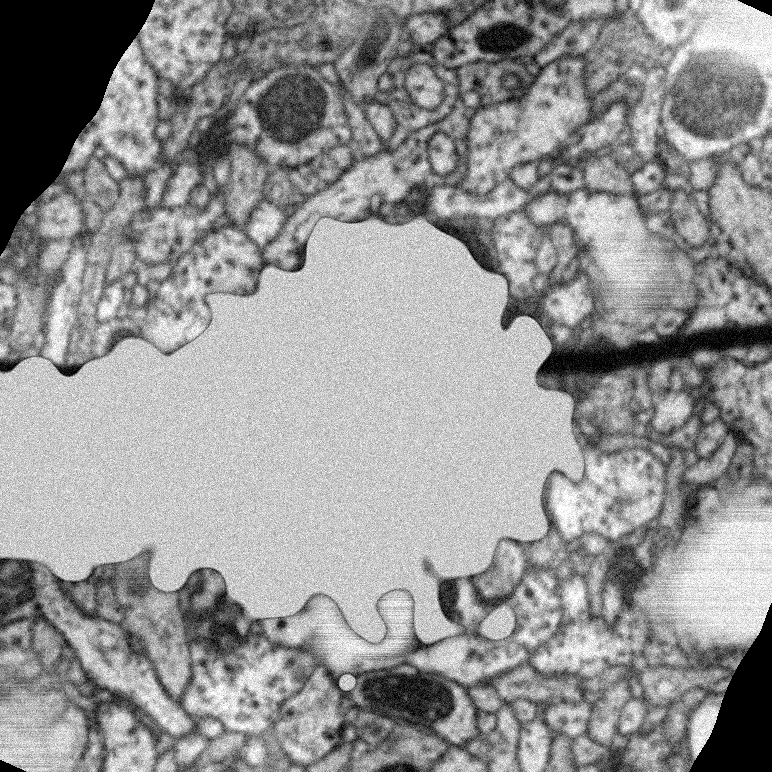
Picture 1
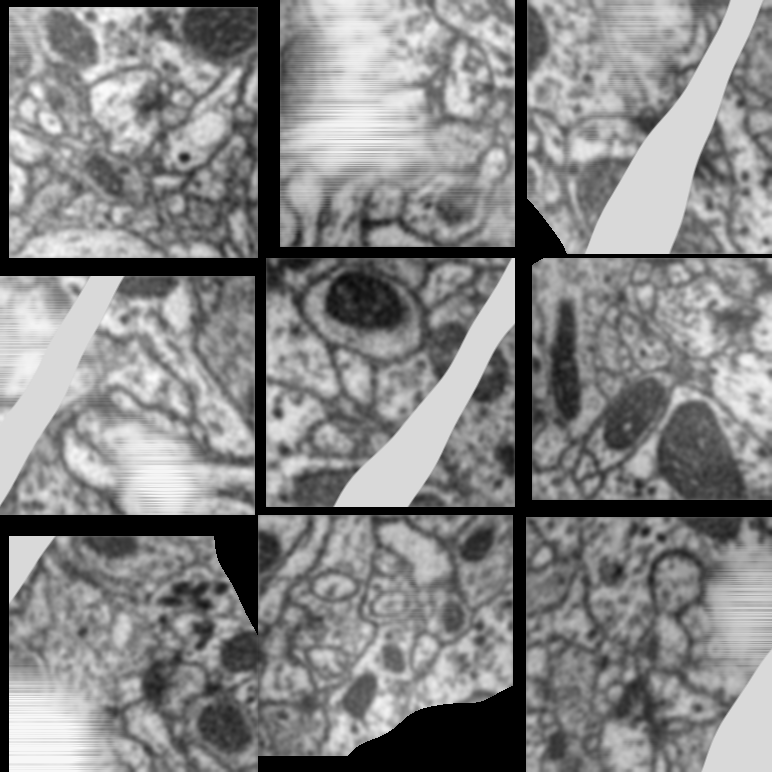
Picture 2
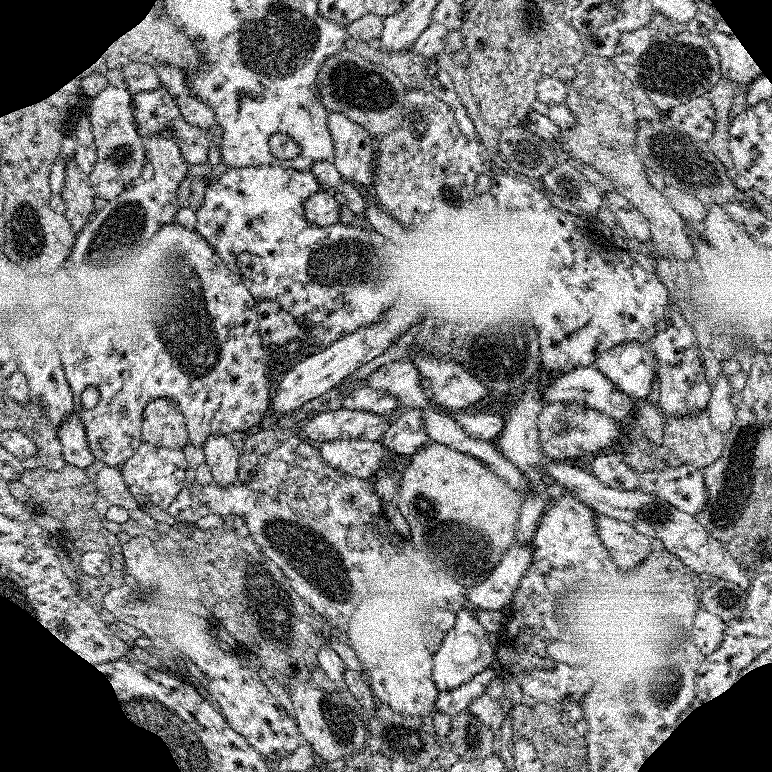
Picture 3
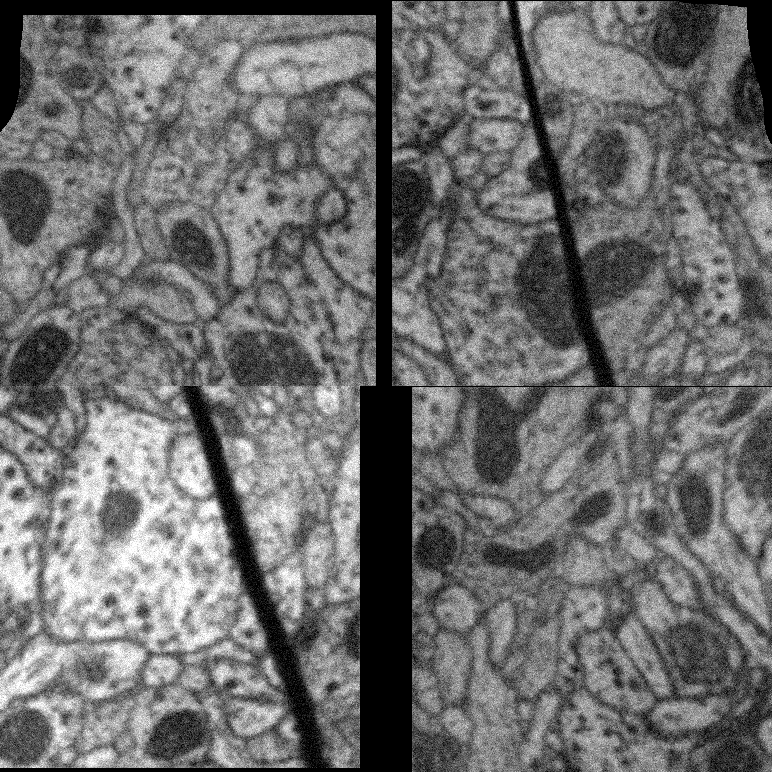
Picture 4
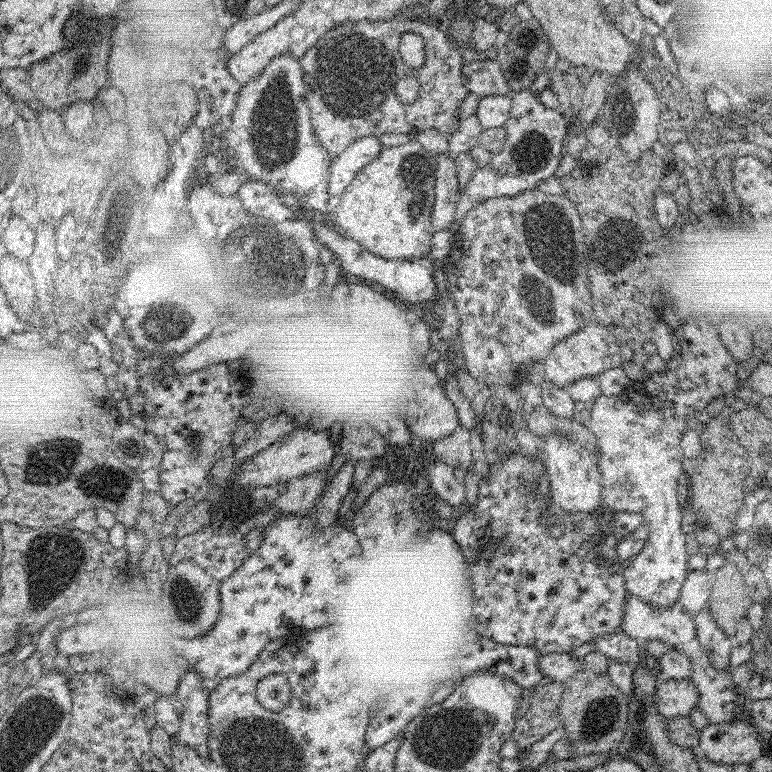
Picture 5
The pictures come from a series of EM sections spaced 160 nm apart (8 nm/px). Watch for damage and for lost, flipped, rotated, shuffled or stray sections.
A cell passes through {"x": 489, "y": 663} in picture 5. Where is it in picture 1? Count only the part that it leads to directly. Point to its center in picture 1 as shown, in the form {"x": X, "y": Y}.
{"x": 447, "y": 708}

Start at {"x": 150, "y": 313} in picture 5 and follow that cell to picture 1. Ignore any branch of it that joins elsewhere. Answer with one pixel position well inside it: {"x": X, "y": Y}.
{"x": 267, "y": 220}

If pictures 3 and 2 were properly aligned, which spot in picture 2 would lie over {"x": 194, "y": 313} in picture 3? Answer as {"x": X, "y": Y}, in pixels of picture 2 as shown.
{"x": 720, "y": 469}

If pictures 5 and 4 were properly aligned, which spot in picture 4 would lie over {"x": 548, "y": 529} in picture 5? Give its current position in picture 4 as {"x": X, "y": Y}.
{"x": 158, "y": 506}

